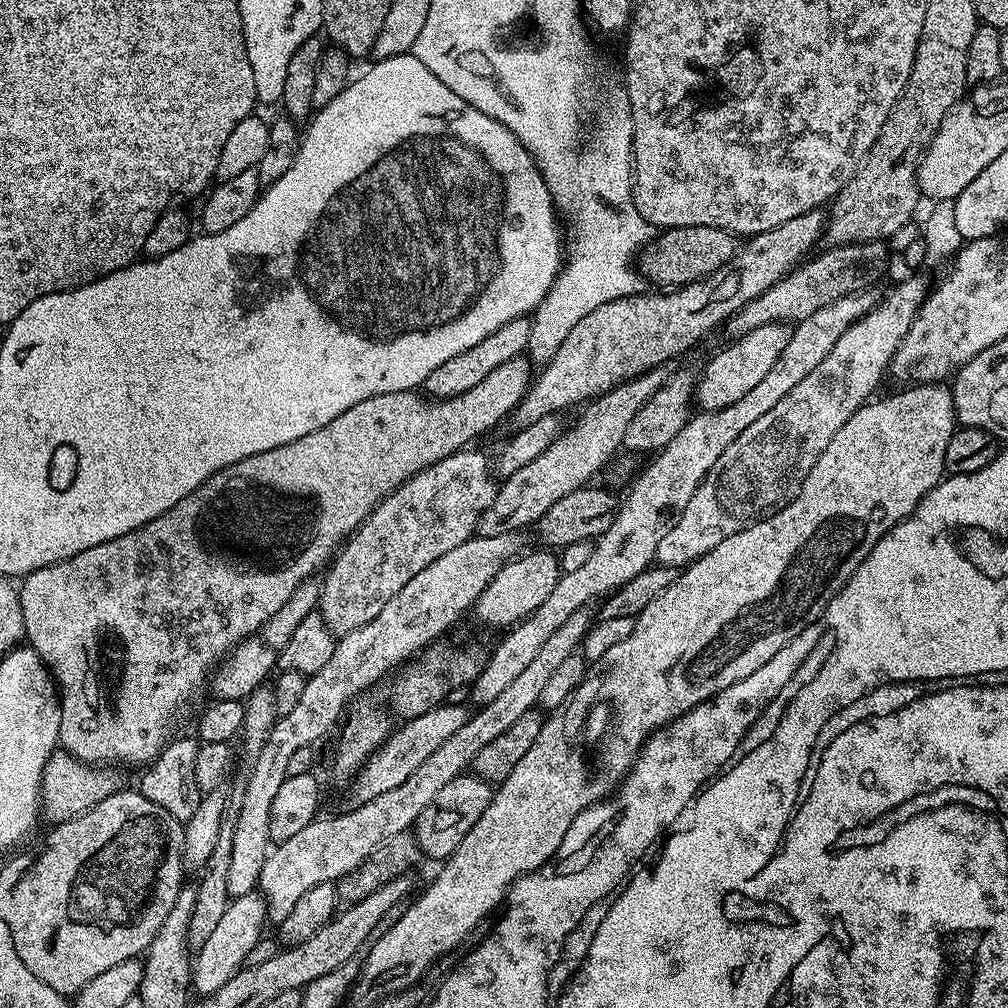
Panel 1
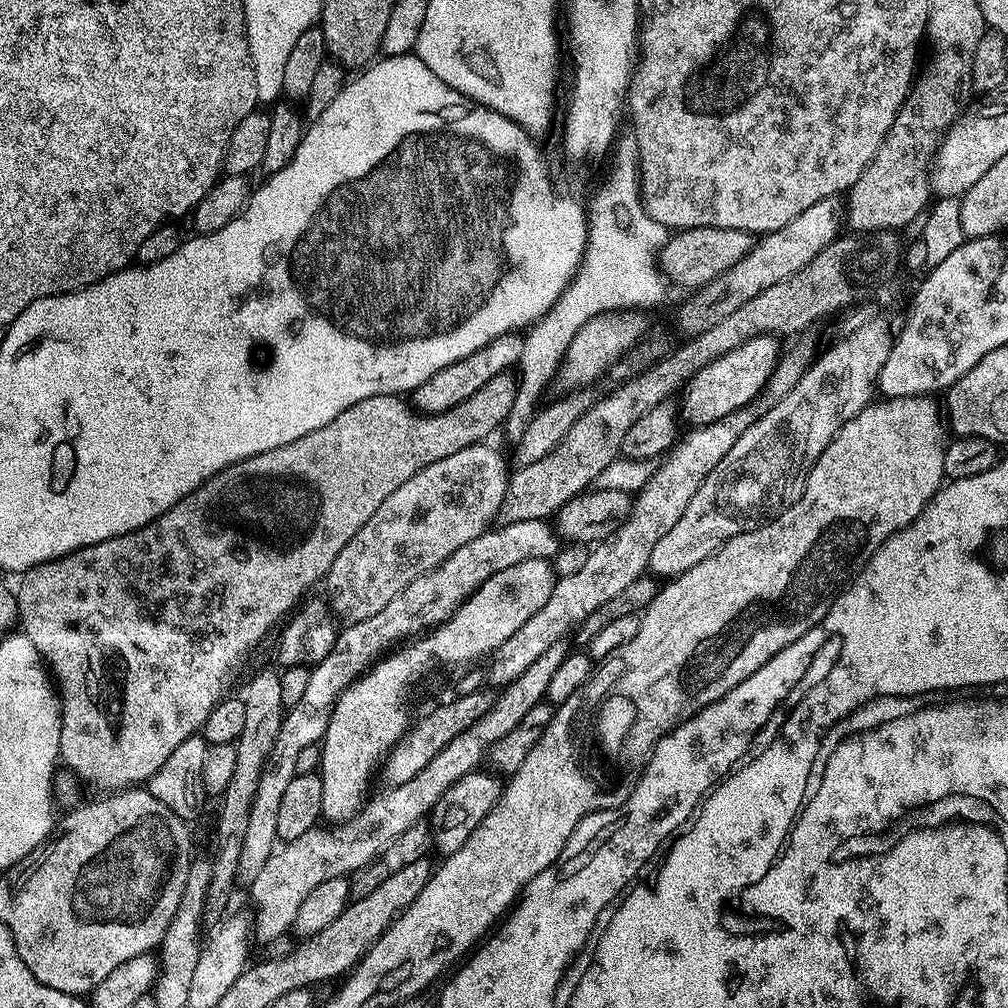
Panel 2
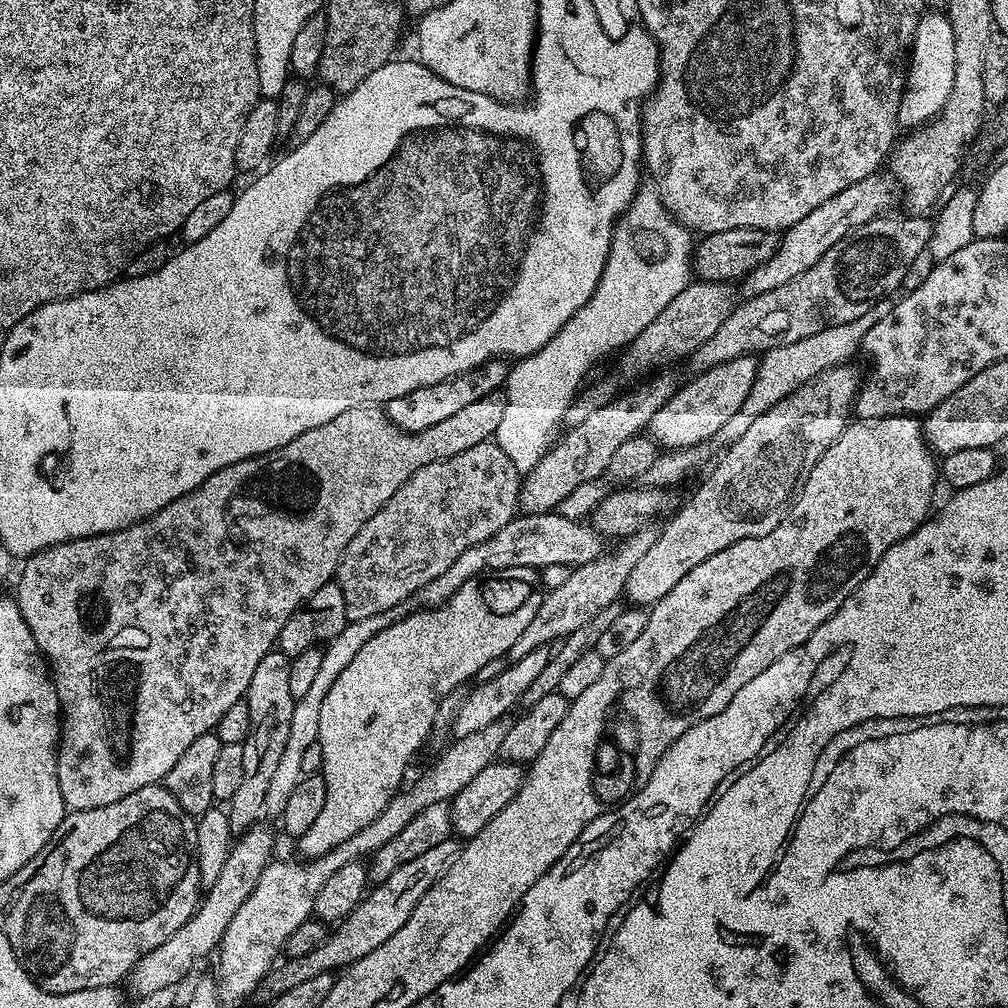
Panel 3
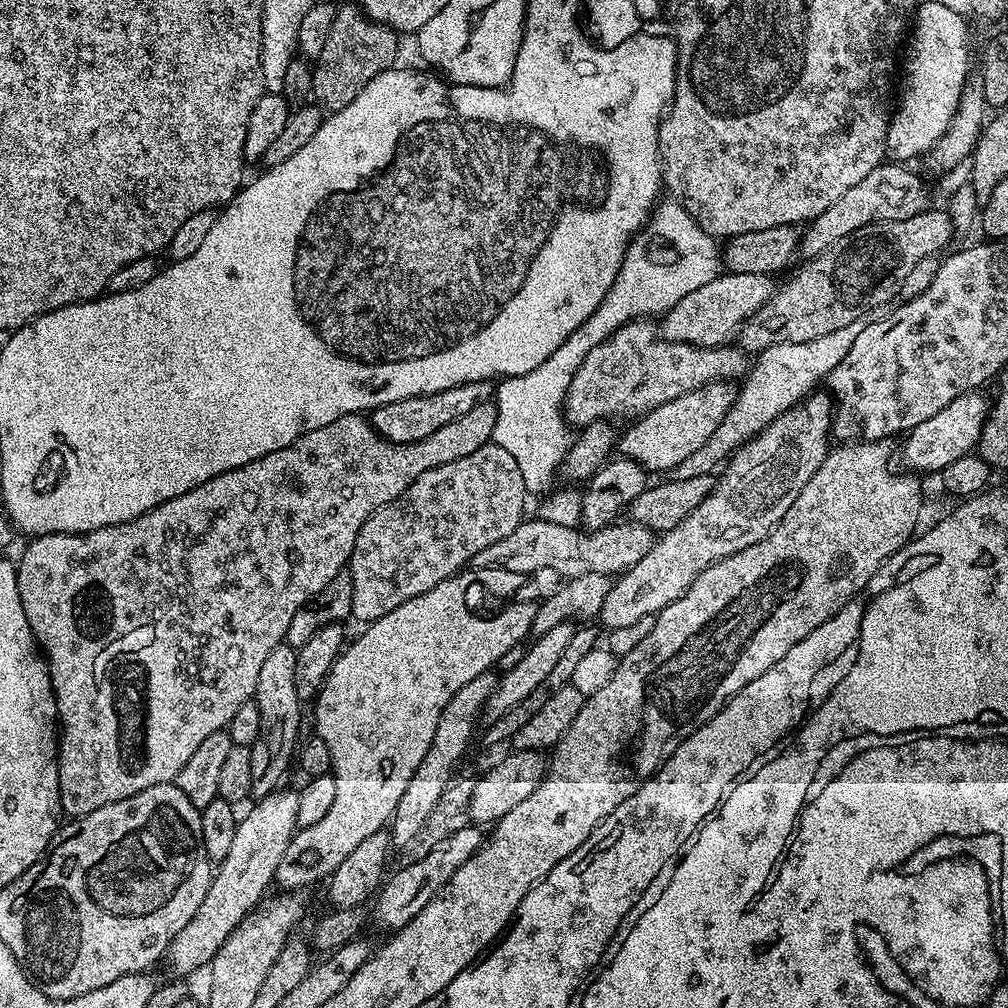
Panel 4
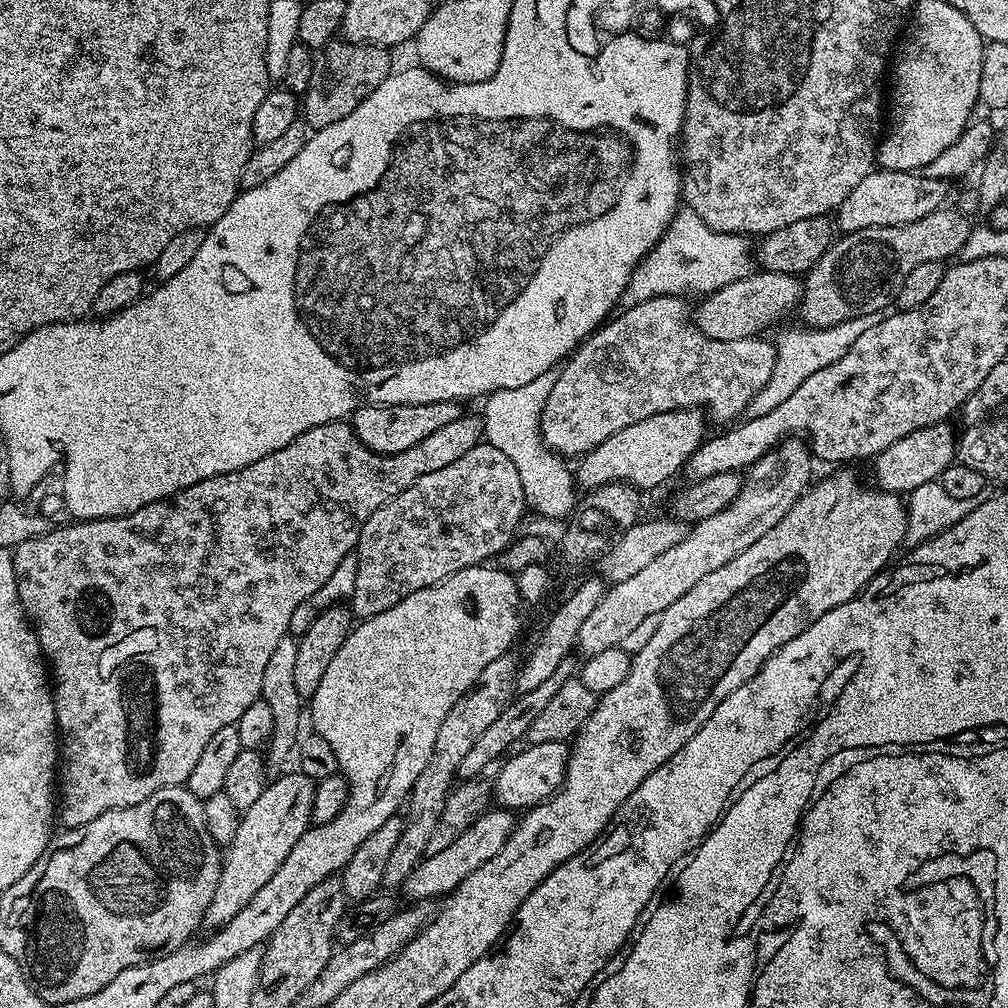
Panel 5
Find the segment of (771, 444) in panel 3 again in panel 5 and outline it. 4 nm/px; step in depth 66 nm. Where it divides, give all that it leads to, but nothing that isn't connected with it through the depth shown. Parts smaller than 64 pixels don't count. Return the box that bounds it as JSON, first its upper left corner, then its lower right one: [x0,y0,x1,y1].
[576,438,814,657]

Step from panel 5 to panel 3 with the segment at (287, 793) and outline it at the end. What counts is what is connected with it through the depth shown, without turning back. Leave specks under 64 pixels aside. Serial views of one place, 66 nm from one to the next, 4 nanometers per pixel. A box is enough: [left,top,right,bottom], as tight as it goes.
[126,827,276,997]

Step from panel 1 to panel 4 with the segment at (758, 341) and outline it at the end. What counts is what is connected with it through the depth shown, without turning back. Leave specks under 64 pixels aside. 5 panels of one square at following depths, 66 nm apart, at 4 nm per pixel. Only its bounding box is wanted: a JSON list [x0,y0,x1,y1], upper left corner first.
[618,381,738,473]

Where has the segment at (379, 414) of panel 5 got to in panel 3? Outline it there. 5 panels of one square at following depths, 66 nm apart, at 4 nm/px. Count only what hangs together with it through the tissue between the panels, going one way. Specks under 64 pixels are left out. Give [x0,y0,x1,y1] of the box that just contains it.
[386,358,509,432]

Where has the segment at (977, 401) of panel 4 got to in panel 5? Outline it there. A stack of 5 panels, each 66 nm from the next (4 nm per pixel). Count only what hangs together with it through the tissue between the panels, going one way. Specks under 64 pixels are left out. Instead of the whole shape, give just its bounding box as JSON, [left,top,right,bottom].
[874,423,957,494]

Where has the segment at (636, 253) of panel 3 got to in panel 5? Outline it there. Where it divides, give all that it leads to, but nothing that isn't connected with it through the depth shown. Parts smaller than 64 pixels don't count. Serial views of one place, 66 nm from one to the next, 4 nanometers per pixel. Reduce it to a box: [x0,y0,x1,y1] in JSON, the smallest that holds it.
[482,210,754,522]

